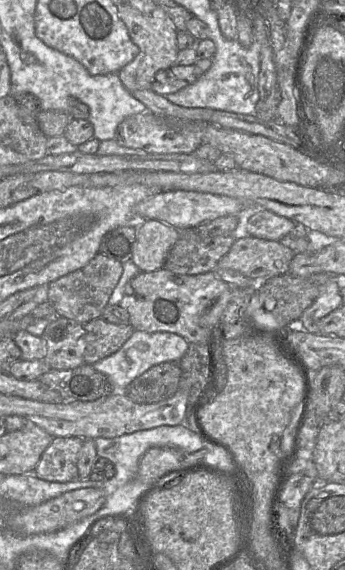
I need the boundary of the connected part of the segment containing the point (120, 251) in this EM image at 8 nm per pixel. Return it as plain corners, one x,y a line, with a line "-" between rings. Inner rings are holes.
131,225
117,227
106,233
100,243
99,253
125,263
132,259
137,228

